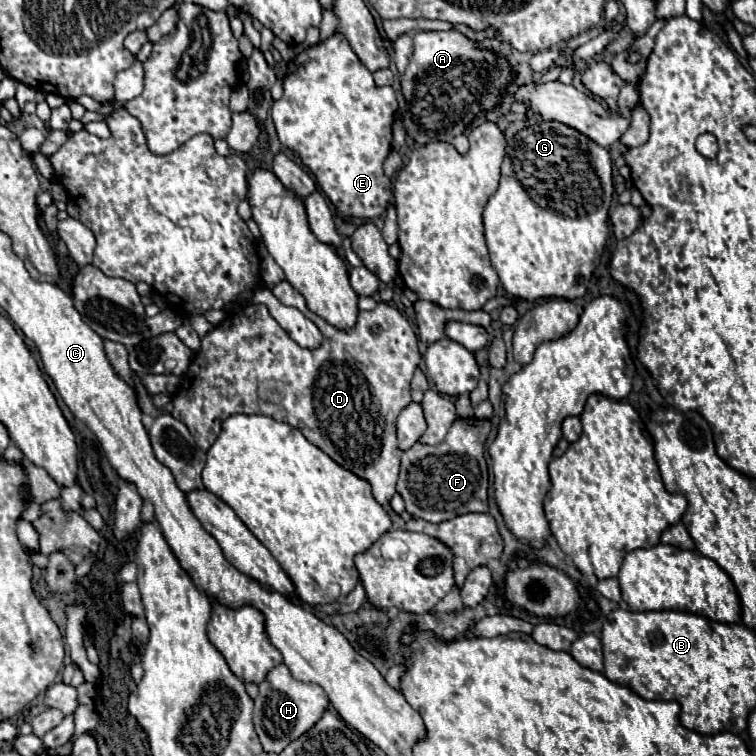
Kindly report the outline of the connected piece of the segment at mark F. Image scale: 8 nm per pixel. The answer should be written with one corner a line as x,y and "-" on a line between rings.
457,418
445,440
437,446
427,446
427,444
413,444
409,450
403,452
401,456
401,472
399,472
399,484
397,492
405,500
405,510
413,518
421,518
427,522
443,522
451,520
461,514
469,512
487,512
487,464
485,464
485,442
491,430
489,420
477,420
477,418

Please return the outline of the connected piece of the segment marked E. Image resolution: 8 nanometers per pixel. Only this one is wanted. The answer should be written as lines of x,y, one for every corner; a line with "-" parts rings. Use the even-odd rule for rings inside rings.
339,34
297,54
287,64
283,90
283,98
271,108
279,142
299,156
343,218
381,216
391,198
391,180
383,174
383,162
391,152
395,90
377,86

